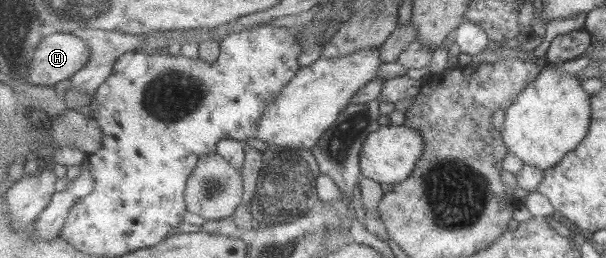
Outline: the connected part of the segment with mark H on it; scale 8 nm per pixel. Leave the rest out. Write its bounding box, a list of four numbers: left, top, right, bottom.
[27,32,92,87]

